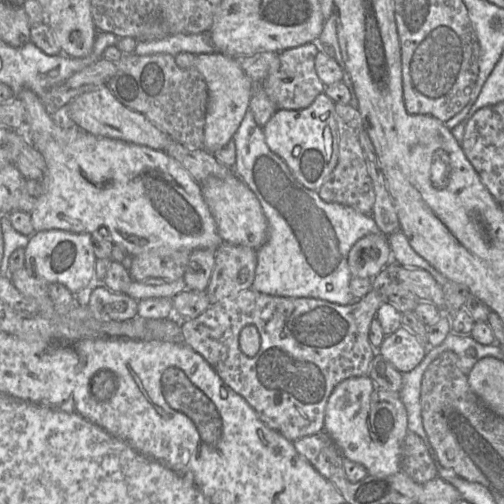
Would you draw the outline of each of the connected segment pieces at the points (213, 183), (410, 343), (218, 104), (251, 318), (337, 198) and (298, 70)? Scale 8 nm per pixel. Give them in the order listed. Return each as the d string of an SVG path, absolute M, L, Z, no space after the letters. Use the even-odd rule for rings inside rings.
M233 171L224 178L210 176L198 183L223 242L258 250L267 239L268 223L253 191Z
M401 326L393 334L385 336L377 352L403 374L421 363L427 349L426 343Z
M220 52L178 53L175 63L181 68L195 68L204 77L208 89L208 102L204 126L204 149L214 154L224 147L238 130L253 94L253 81L245 74L234 57Z
M394 261L388 263L372 278L370 292L349 305L314 298L271 296L253 289L240 291L210 304L194 319L180 320L183 343L201 355L222 381L250 405L268 428L291 442L317 434L324 430L326 405L335 387L346 379L368 376L376 354L369 342L370 325L381 305L388 302L388 288L398 283L399 266ZM252 325L260 334L261 345L254 357L248 357L239 349L239 335L243 327Z
M335 103L335 120L338 126L338 164L317 192L325 202L339 203L363 214L372 214L375 191L368 172L365 155L359 142L359 134L364 130L361 114L351 104Z
M310 42L278 53L273 70L261 82L261 86L277 110L306 108L325 90L326 86L318 77L315 69L315 58L318 51L318 43Z

